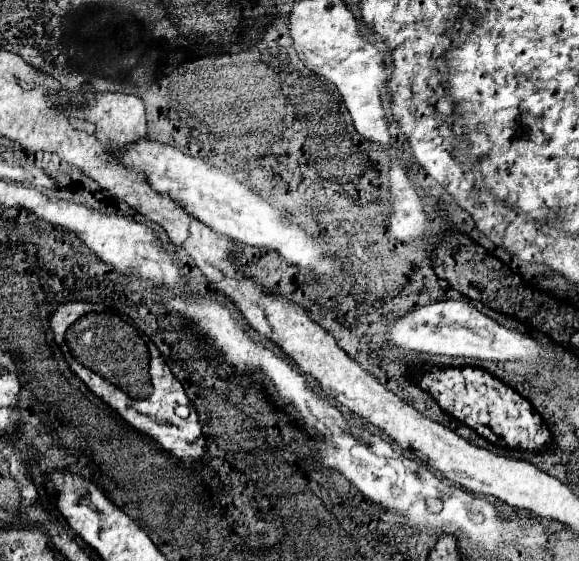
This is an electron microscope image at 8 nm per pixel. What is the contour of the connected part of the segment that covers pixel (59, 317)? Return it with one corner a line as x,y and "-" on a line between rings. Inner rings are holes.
63,302
63,304
59,304
59,306
55,306
55,310
51,312
51,316
49,316
49,326
53,328
53,334
55,334
55,328
69,328
75,320
79,320
83,314
87,314
87,312
99,312
99,310
103,310
105,308
103,305
91,302

